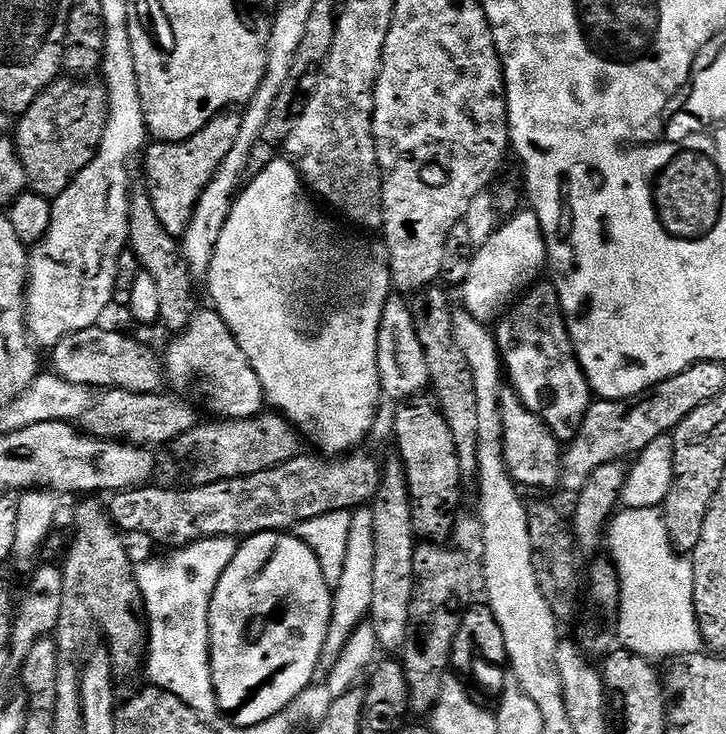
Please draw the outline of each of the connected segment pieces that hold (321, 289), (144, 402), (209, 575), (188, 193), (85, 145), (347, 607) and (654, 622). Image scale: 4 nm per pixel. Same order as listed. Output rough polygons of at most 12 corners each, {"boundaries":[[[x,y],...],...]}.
{"boundaries":[[[291,159],[206,273],[265,401],[325,457],[382,401],[383,255]],[[107,389],[80,416],[89,436],[171,445],[197,425],[182,397]],[[209,536],[135,569],[148,676],[212,691],[210,602],[237,541]],[[221,112],[177,144],[143,153],[158,222],[183,237],[202,190],[238,139]],[[58,78],[14,139],[39,196],[61,196],[96,157],[103,87]],[[373,512],[352,514],[319,673],[334,669],[374,592]],[[660,508],[617,511],[619,643],[675,658],[706,643],[692,562]]]}

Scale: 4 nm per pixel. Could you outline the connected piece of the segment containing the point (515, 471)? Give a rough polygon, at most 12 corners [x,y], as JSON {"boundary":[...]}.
{"boundary":[[500,401],[517,485],[560,488],[562,441],[521,402]]}

